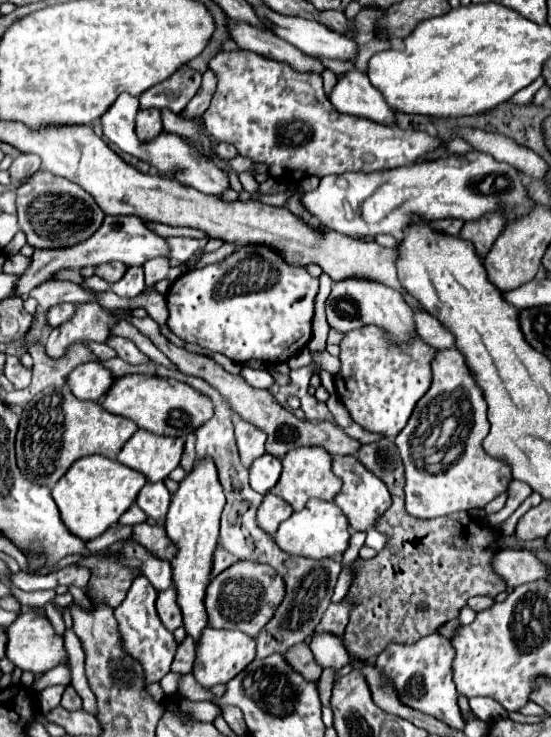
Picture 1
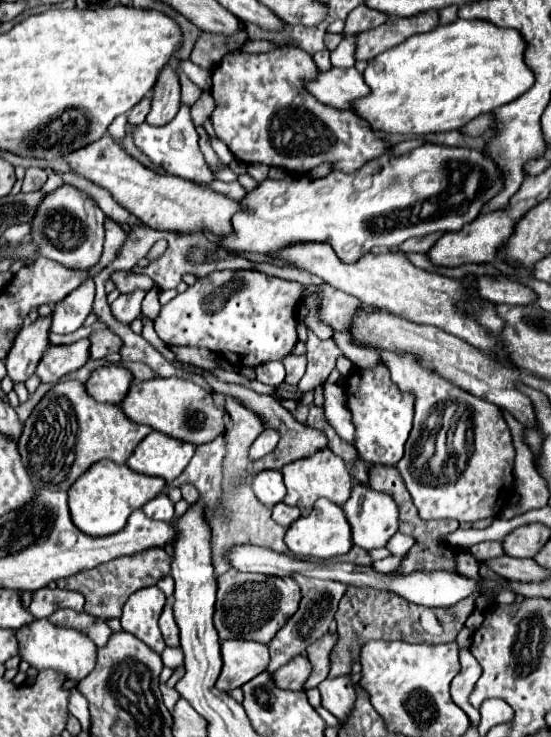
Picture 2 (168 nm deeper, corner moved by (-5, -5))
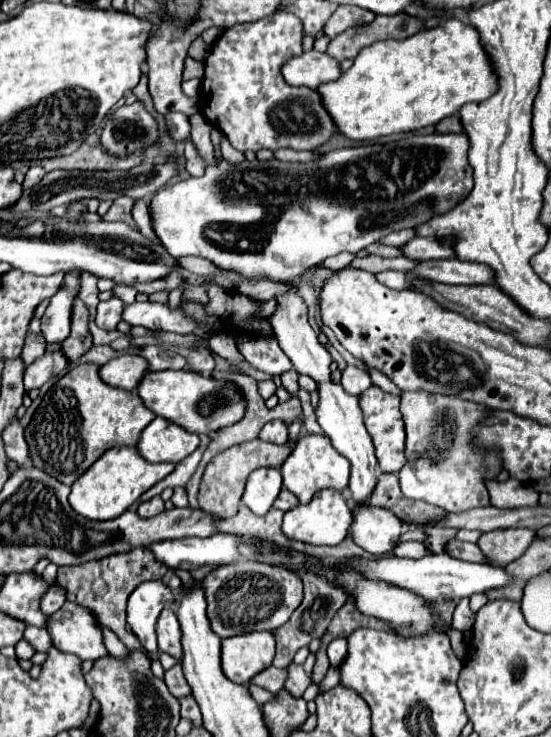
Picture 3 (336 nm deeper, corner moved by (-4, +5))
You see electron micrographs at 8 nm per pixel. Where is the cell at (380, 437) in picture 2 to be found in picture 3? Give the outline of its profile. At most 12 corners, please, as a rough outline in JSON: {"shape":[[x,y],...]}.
{"shape":[[376,385],[360,395],[384,473],[406,463],[400,397]]}

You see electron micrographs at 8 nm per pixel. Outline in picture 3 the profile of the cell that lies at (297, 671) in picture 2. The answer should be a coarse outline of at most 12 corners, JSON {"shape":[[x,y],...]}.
{"shape":[[268,667],[260,671],[252,685],[278,693],[286,681],[286,669]]}

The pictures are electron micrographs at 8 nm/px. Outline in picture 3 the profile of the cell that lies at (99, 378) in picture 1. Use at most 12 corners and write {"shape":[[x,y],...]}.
{"shape":[[122,355],[102,365],[100,377],[132,391],[148,373],[140,355]]}

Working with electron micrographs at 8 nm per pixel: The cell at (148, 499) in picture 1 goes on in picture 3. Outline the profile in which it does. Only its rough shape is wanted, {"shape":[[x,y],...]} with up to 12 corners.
{"shape":[[154,497],[138,507],[144,519],[156,517],[164,511],[164,501]]}

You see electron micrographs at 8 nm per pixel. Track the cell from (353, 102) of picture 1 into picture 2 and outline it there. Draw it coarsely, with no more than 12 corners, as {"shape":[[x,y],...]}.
{"shape":[[355,67],[321,71],[307,83],[315,99],[337,109],[369,95]]}

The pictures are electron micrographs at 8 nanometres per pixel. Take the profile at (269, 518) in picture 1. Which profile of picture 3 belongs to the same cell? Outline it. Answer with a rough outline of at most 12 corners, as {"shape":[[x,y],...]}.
{"shape":[[284,487],[274,501],[276,509],[290,511],[298,499]]}

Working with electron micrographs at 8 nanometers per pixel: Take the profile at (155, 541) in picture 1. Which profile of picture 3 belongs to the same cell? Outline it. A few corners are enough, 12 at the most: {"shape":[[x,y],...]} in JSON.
{"shape":[[150,549],[60,567],[56,585],[130,651],[126,601],[168,569]]}

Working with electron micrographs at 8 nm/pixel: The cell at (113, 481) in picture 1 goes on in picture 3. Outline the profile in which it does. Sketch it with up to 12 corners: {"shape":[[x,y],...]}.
{"shape":[[110,449],[72,485],[88,519],[120,517],[174,471],[138,449]]}

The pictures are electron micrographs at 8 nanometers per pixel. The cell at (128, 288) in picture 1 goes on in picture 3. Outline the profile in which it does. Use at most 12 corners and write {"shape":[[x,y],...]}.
{"shape":[[116,297],[102,301],[96,313],[100,329],[116,329],[122,301]]}

